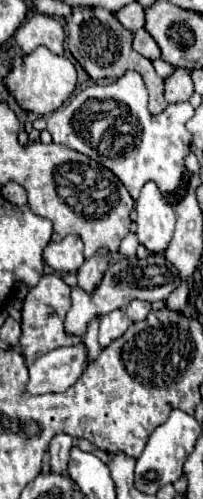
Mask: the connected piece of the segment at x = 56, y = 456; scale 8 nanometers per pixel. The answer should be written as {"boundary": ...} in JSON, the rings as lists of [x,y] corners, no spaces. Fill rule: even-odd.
{"boundary":[[[56,434],[50,442],[50,468],[60,472],[60,474],[66,474],[66,468],[68,468],[68,450],[72,448],[74,444],[74,438],[70,434]]]}

